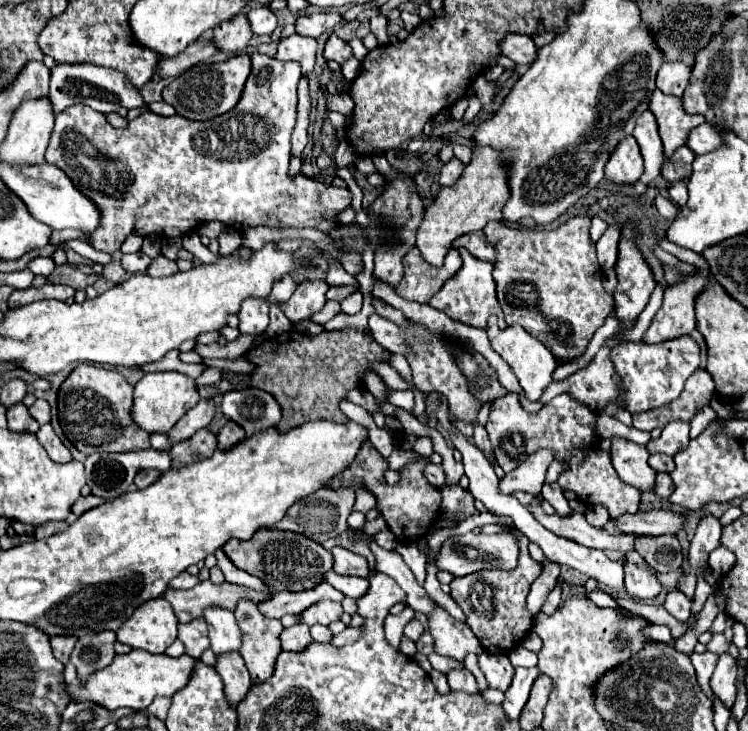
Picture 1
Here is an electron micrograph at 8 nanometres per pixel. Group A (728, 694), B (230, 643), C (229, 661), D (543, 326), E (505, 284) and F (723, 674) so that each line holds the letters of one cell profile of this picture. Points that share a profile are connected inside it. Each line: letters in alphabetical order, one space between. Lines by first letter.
A F
B
C
D E

